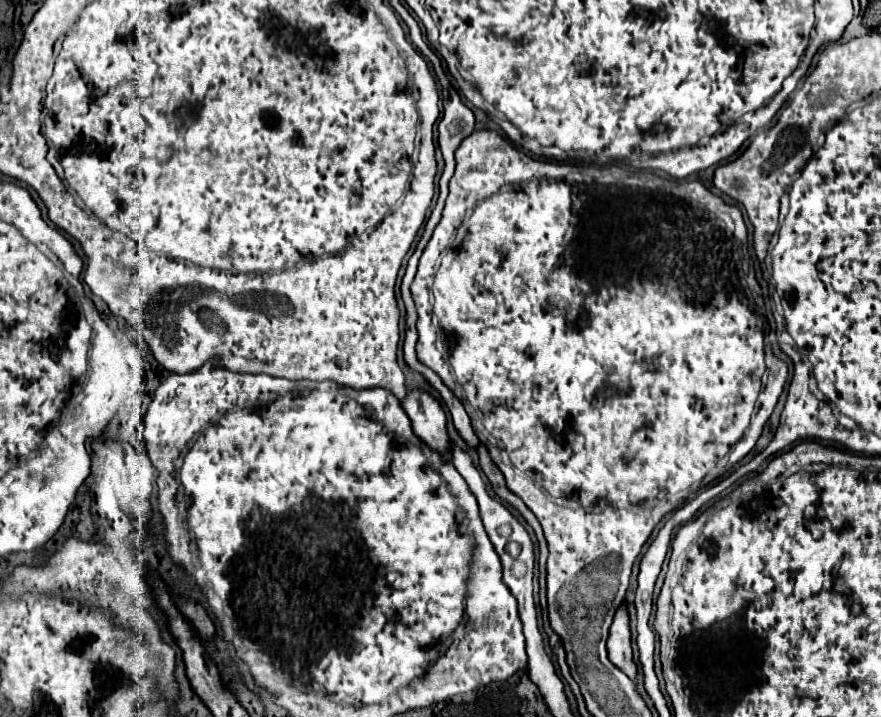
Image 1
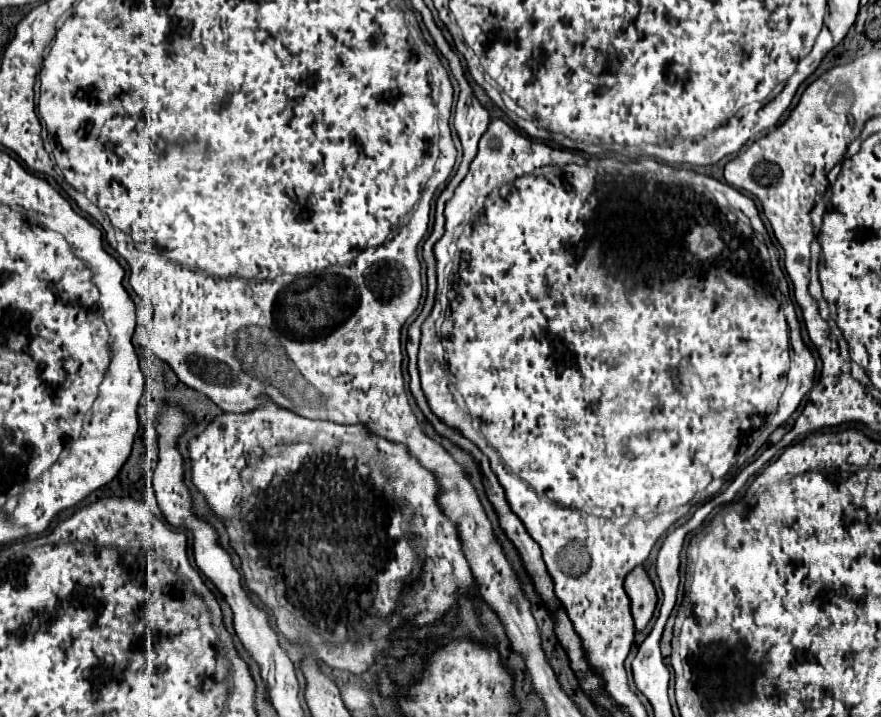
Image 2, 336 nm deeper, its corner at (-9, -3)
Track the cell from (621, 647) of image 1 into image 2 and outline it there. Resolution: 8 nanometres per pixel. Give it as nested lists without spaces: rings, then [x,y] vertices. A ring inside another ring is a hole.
[[[643,566],[635,568],[625,578],[625,592],[631,600],[631,614],[635,620],[635,630],[641,632],[649,624],[657,606],[657,594],[655,594],[653,582],[649,580]]]

